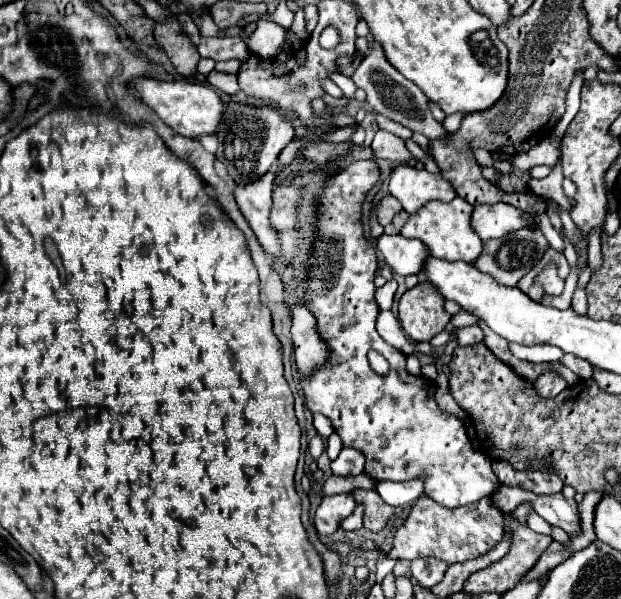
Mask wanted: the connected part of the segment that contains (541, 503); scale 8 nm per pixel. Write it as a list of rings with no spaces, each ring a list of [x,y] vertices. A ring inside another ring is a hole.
[[[563,494],[555,496],[529,496],[529,502],[533,504],[533,510],[545,518],[551,526],[563,528],[567,534],[579,532],[579,510],[575,500],[567,500]]]

